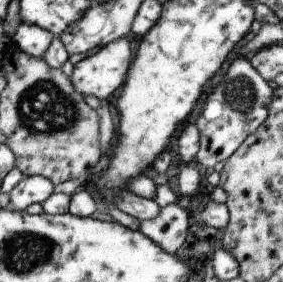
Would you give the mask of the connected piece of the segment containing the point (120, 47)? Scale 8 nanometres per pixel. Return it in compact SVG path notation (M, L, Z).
M128 37L116 38L93 55L73 63L68 79L83 96L92 95L106 101L108 95L113 95L123 85L132 57Z

